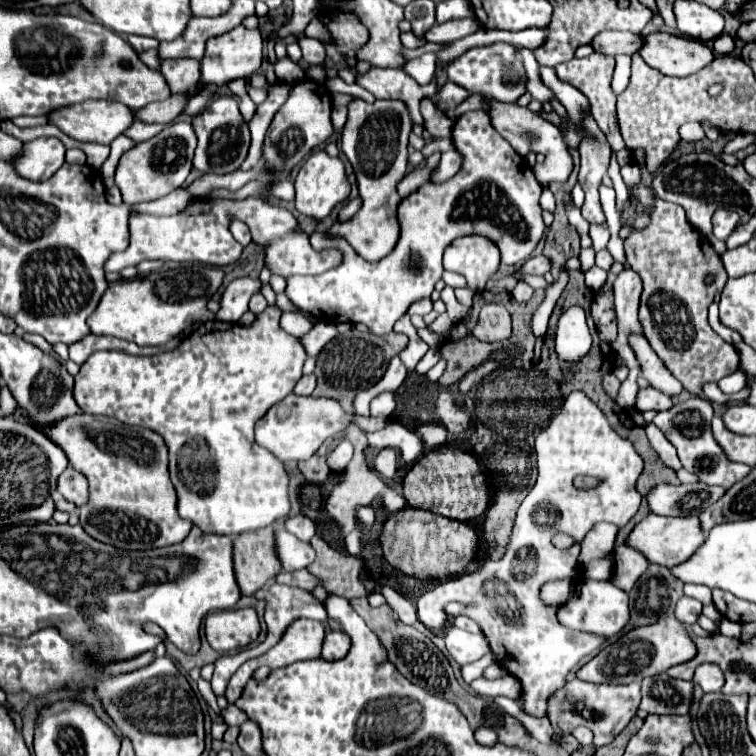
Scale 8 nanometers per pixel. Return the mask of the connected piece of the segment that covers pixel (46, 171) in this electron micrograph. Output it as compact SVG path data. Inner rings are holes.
M40 137L24 145L22 155L16 159L16 171L32 181L46 181L64 163L64 143L56 137Z

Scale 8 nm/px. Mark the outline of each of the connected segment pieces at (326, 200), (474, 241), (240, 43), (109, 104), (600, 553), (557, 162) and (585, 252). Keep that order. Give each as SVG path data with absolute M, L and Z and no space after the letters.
M312 151L312 155L306 159L302 169L298 171L294 187L296 187L296 197L294 197L296 209L302 215L308 215L312 219L326 217L338 203L342 203L350 195L344 163L338 157L328 157L326 151Z
M480 235L460 237L446 247L444 269L460 273L472 291L484 291L486 281L498 271L500 251L498 247Z
M244 25L234 27L232 31L214 37L206 45L206 55L202 59L202 83L204 85L226 85L232 79L248 79L252 73L256 73L262 65L262 49L264 49L264 37L260 29L246 29Z
M84 101L78 105L62 107L62 109L54 111L54 115L50 115L50 123L60 127L72 139L86 141L86 143L102 143L102 145L110 145L134 121L136 121L134 111L128 109L126 105L118 103L118 101Z
M601 522L596 523L588 535L584 537L582 545L582 553L578 560L584 567L584 560L592 560L608 555L614 549L616 535L619 528L614 523Z
M488 99L488 107L486 113L494 125L494 129L514 147L514 151L522 157L526 157L528 153L542 153L546 155L546 161L535 164L532 168L536 181L540 185L546 185L550 181L566 181L568 175L572 173L572 157L568 153L568 147L558 131L558 127L546 119L542 119L538 113L530 111L528 107L520 107L516 103L508 105L508 103L500 103L496 99Z
M593 248L581 249L579 259L581 262L581 270L585 273L593 265L595 265L595 251Z

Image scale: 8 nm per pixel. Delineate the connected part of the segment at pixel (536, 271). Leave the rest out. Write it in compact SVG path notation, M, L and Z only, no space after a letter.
M534 255L518 267L518 275L544 275L548 269L550 269L550 261L544 255Z

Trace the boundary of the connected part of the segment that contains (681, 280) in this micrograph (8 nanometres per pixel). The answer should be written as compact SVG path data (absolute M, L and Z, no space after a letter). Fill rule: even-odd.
M638 185L638 211L652 205L652 221L644 231L634 231L626 241L628 265L642 279L642 303L640 303L640 323L644 325L644 335L662 359L664 367L684 385L692 395L702 393L702 385L708 381L720 381L722 377L734 373L740 367L738 351L726 343L708 325L708 307L714 295L720 293L728 281L722 257L712 249L706 235L688 223L682 207L676 203L662 203L644 185ZM712 273L716 279L712 285L704 283L704 277Z

